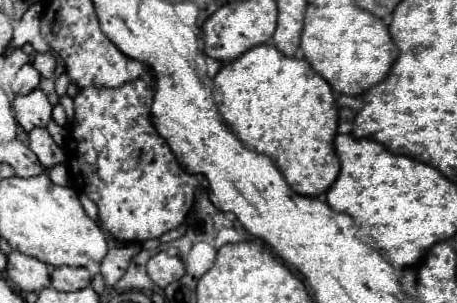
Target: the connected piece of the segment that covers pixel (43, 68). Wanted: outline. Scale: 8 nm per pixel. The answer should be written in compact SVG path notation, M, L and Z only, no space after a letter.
M37 53L33 59L33 67L41 73L41 77L53 77L55 57L51 53Z

